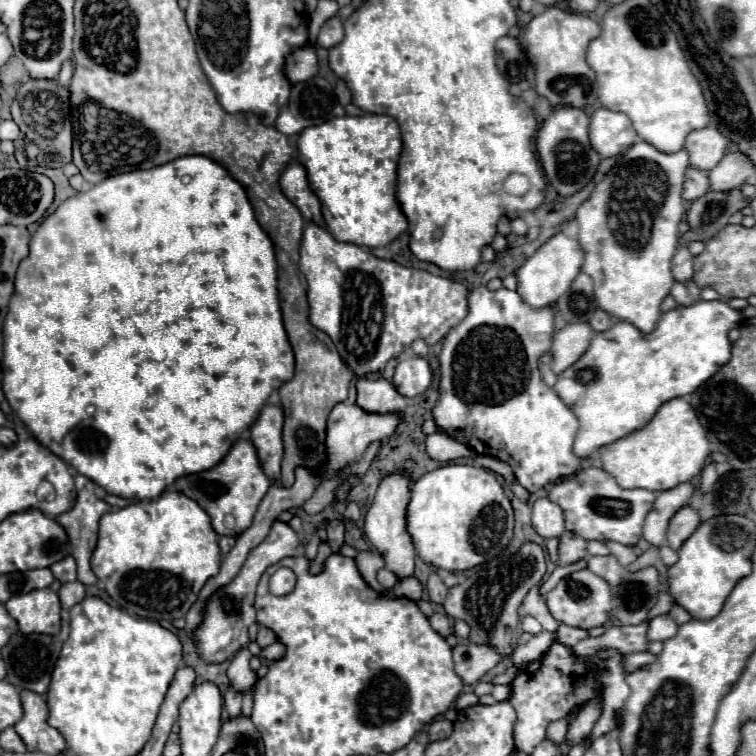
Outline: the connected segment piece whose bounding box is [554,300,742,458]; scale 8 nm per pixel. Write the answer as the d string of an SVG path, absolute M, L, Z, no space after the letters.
M702 300L686 308L680 306L670 312L664 312L656 330L650 334L642 334L638 328L626 322L616 322L606 332L596 334L584 356L576 364L572 364L572 368L564 370L554 386L562 402L580 420L580 430L574 440L574 454L578 458L590 458L602 446L644 428L664 402L676 396L692 394L700 384L704 384L704 380L708 380L708 376L712 376L712 372L716 372L716 368L724 366L730 360L728 332L732 328L738 328L740 322L742 312L730 308L726 302Z

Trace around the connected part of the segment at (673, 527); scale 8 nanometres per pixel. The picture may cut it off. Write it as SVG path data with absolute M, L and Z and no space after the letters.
M690 504L682 506L668 524L668 532L666 532L666 542L672 550L678 550L680 544L696 530L696 526L700 524L700 514L698 510L694 510Z

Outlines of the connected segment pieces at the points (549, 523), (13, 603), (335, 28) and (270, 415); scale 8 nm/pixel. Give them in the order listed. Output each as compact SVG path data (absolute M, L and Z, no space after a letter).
M540 498L532 506L532 526L542 538L560 538L564 532L564 516L560 506L548 498Z
M50 588L42 590L32 590L24 596L14 596L6 604L8 614L18 622L18 630L22 634L58 634L60 632L60 600L58 594L52 592Z
M334 16L332 20L328 20L322 28L320 28L320 34L318 34L318 40L316 40L316 46L320 48L334 48L342 42L344 38L344 26L342 26L342 20L338 16Z
M264 406L258 420L250 428L250 438L256 446L260 466L270 480L280 478L282 424L284 412L280 412L280 406Z

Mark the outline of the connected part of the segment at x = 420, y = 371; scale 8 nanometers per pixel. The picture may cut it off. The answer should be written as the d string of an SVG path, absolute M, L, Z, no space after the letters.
M406 356L398 362L392 384L402 396L414 398L424 394L430 382L432 382L432 372L428 368L428 362L424 358Z

